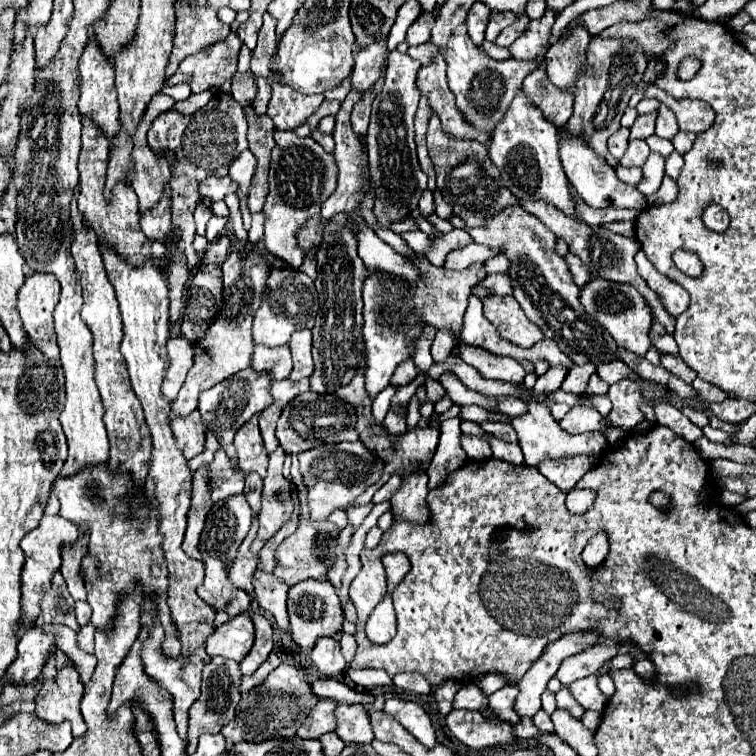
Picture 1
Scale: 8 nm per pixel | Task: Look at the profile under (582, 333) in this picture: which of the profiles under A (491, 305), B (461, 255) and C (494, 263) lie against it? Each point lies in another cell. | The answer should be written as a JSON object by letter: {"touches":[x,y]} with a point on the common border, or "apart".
{"A":{"touches":[527,316]},"B":{"touches":[488,246]},"C":{"touches":[507,259]}}

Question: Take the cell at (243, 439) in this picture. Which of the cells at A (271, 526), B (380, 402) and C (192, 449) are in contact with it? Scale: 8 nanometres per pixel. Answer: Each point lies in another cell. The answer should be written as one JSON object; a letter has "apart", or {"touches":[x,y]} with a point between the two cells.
{"A":{"touches":[266,467]},"B":"apart","C":"apart"}

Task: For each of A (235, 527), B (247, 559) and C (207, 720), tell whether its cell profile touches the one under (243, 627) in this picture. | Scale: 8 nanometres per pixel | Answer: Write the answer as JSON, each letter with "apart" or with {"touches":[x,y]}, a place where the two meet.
{"A":{"touches":[238,614]},"B":"apart","C":{"touches":[225,658]}}

